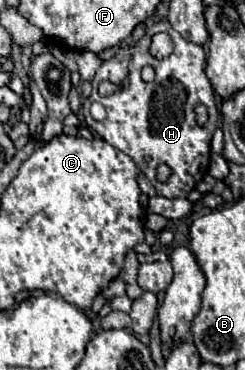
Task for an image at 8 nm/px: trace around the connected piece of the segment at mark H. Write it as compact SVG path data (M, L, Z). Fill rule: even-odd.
M159 21L147 29L145 37L135 47L121 45L117 55L111 57L109 61L105 61L97 69L97 75L91 81L91 85L93 85L93 93L89 99L83 101L83 113L85 113L85 121L87 121L89 129L93 133L97 131L97 135L103 141L107 141L111 147L127 153L139 165L139 169L145 173L145 177L153 183L153 187L157 189L157 195L187 197L209 171L209 157L211 157L209 145L211 145L211 137L219 125L219 111L215 105L215 93L213 93L209 79L205 77L205 51L203 51L203 47L183 39L169 25L169 21ZM159 31L167 33L171 37L171 41L175 43L173 53L169 57L163 57L163 59L155 59L149 51L151 37ZM145 65L151 65L157 73L155 81L151 81L151 83L141 81L141 67L145 67ZM103 79L109 79L113 83L125 83L127 87L115 95L99 97L97 85ZM93 101L101 103L107 109L105 121L95 121L89 115L89 107ZM199 101L211 101L211 115L209 115L209 121L205 127L199 127L195 123L193 107ZM147 155L151 159L143 167L143 157L147 157ZM159 163L169 165L173 171L167 183L159 183L155 177L155 167Z

